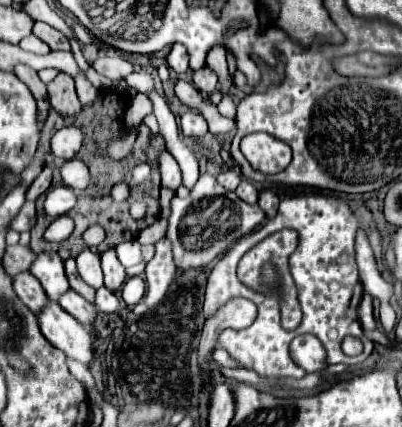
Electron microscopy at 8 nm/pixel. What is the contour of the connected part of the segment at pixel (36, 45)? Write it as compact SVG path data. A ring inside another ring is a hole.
M31 35L31 37L25 37L25 49L31 51L31 53L37 53L37 55L47 55L51 49L47 43L43 43L37 35Z

